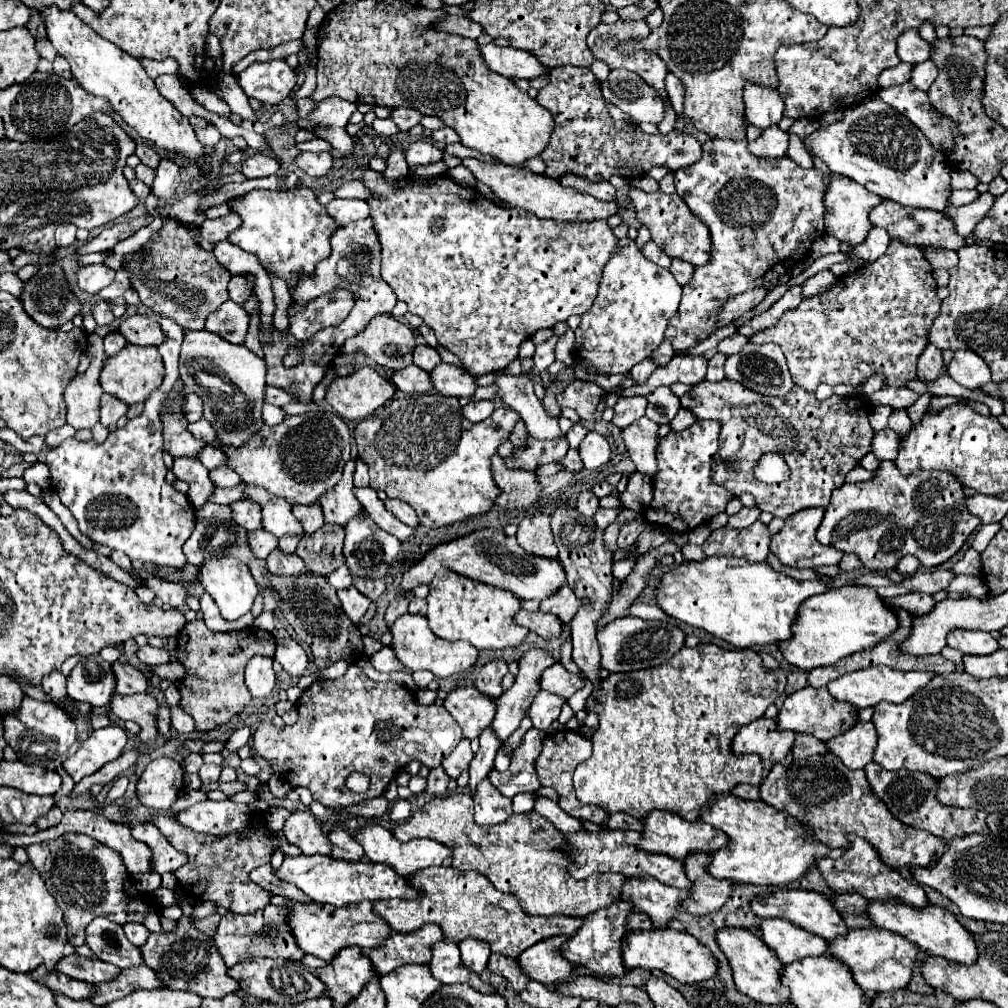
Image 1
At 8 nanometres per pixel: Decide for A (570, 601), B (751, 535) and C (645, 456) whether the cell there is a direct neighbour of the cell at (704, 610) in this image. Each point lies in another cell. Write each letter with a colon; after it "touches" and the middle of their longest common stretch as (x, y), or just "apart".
A: apart
B: touches (737, 557)
C: apart

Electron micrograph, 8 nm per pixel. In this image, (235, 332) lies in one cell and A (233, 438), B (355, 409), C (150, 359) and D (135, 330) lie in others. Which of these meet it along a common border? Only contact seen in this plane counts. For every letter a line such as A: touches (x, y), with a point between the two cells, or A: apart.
A: touches (222, 337)
B: apart
C: apart
D: apart

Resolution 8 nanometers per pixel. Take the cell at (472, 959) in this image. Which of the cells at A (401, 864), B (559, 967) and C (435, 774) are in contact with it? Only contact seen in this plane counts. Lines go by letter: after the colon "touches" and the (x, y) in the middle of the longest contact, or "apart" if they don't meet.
A: apart
B: apart
C: apart

